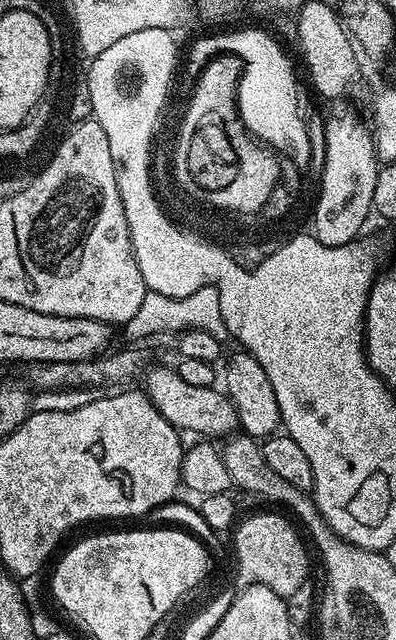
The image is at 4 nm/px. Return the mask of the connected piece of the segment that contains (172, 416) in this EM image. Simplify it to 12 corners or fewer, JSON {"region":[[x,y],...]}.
{"region":[[152,366],[145,394],[161,417],[195,437],[227,437],[239,426],[214,386]]}

